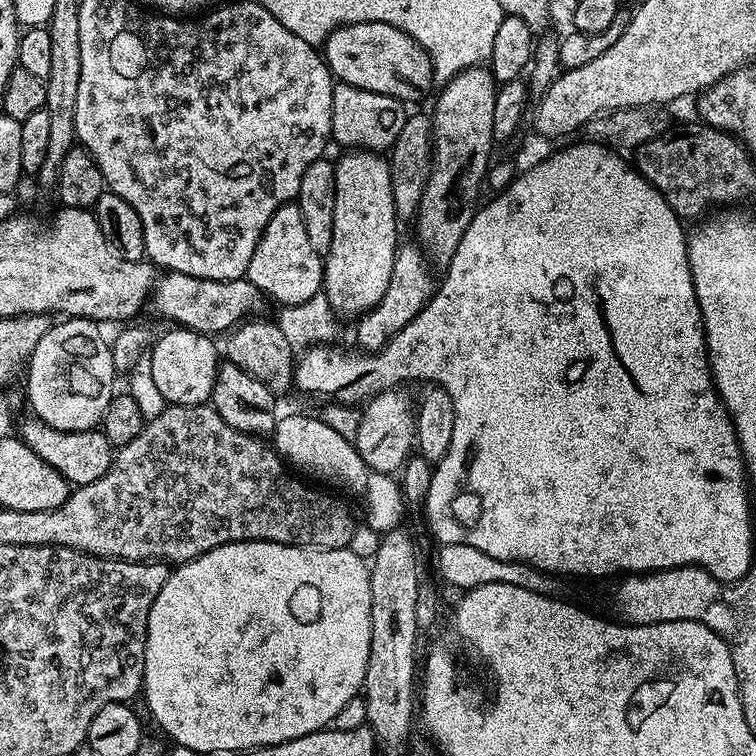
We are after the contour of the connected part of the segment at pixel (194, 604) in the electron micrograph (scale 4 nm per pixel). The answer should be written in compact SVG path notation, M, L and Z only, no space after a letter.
M243 540L237 544L223 544L198 558L173 567L168 573L162 590L158 590L158 598L154 598L154 606L150 606L148 633L146 634L146 654L144 655L144 686L142 700L148 703L148 712L156 719L156 724L181 748L198 750L201 754L208 752L236 752L242 754L248 748L270 746L274 742L290 742L290 738L302 738L302 734L310 734L319 728L331 725L334 714L350 702L350 698L361 695L366 678L366 662L370 662L370 568L365 557L354 554L351 547L347 548L295 548L293 544L271 544L261 540Z

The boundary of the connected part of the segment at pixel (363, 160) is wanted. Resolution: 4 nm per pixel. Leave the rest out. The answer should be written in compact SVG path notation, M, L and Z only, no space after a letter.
M348 150L343 155L335 161L334 238L330 238L330 250L323 257L322 291L337 317L359 318L382 302L382 294L390 286L398 247L398 217L391 163L379 152Z

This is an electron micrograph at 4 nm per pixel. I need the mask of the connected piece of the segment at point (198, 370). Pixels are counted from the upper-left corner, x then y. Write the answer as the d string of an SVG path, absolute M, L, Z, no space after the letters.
M179 326L169 327L157 338L147 359L150 362L150 370L154 373L154 383L157 384L165 405L194 406L211 401L216 369L222 363L218 344L216 348L212 340L215 339L211 335Z

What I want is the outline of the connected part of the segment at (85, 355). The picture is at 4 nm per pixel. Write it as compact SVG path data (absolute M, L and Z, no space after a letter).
M87 318L61 319L43 335L27 360L26 404L39 420L54 430L93 431L106 414L106 406L110 406L118 371L109 341L104 341L100 328L97 321Z

